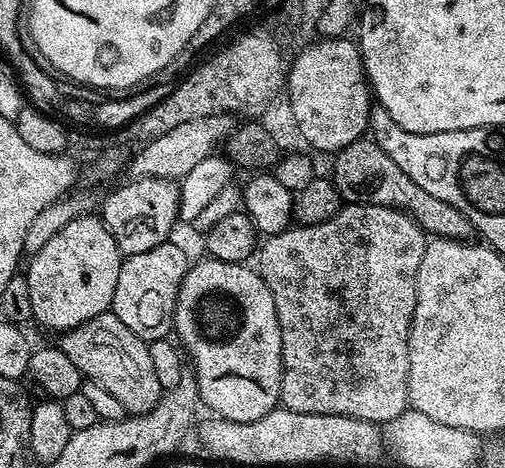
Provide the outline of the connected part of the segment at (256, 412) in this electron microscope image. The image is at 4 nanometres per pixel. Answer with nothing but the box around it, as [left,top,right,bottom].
[173,259,283,424]

